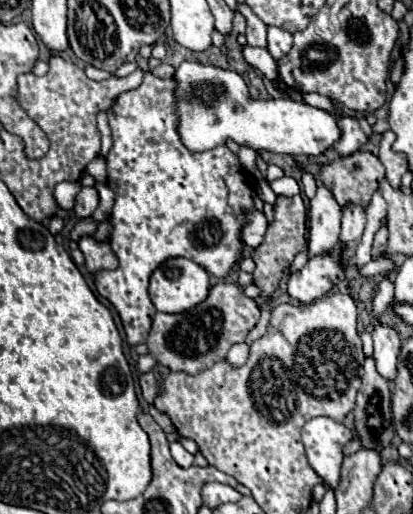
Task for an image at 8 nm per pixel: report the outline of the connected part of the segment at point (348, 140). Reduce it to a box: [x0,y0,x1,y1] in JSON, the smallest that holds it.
[334,117,366,155]

